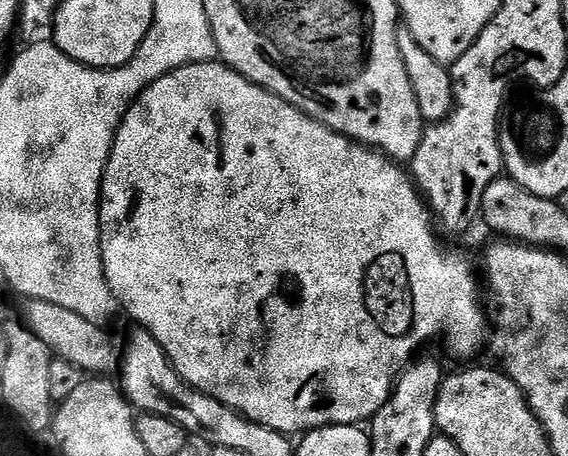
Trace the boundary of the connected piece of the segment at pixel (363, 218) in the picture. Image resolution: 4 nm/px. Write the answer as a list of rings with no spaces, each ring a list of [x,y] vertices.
[[[213,60],[213,61],[205,61],[205,62],[204,62],[204,63],[196,63],[196,64],[195,64],[195,65],[185,65],[185,66],[184,66],[184,67],[180,67],[180,68],[179,68],[179,69],[177,69],[177,70],[176,70],[176,71],[172,71],[172,72],[171,72],[171,73],[169,73],[169,74],[168,74],[168,75],[164,75],[164,76],[163,76],[163,77],[161,77],[161,78],[160,78],[160,79],[156,79],[156,83],[152,83],[152,84],[151,84],[151,85],[149,85],[149,86],[148,86],[148,87],[147,87],[147,89],[145,89],[145,91],[143,91],[143,92],[142,92],[142,93],[141,93],[141,95],[139,95],[139,97],[138,97],[138,98],[136,98],[136,99],[135,99],[135,100],[134,100],[134,103],[133,103],[133,105],[131,105],[131,107],[130,107],[130,109],[129,109],[129,111],[128,111],[128,112],[126,112],[126,117],[125,117],[125,118],[124,118],[124,119],[123,119],[123,120],[122,120],[122,122],[121,122],[121,123],[120,123],[120,127],[119,127],[119,128],[118,128],[118,134],[117,134],[117,135],[116,135],[116,139],[115,139],[115,140],[114,140],[114,146],[113,146],[113,147],[112,147],[112,151],[111,151],[111,152],[110,152],[110,158],[109,158],[109,159],[108,159],[108,163],[107,163],[107,164],[106,164],[106,170],[105,170],[105,171],[104,171],[104,175],[103,175],[103,176],[102,176],[102,199],[101,199],[101,202],[100,202],[100,204],[99,204],[99,206],[98,206],[98,210],[99,210],[99,211],[100,211],[100,227],[101,227],[101,228],[102,228],[102,262],[103,262],[103,263],[104,263],[104,275],[105,275],[105,276],[106,276],[106,278],[107,278],[107,279],[108,279],[108,287],[109,287],[109,288],[110,288],[110,289],[111,289],[111,291],[113,291],[113,292],[114,292],[114,300],[115,300],[115,302],[117,302],[117,304],[118,304],[118,305],[119,305],[119,306],[120,306],[120,309],[121,309],[121,312],[122,312],[122,309],[123,309],[123,311],[124,311],[124,312],[126,312],[126,313],[127,313],[127,315],[128,315],[128,316],[130,316],[130,317],[131,317],[131,319],[132,319],[132,320],[134,320],[134,321],[135,321],[135,322],[134,322],[134,323],[133,323],[133,324],[134,324],[134,325],[135,325],[135,326],[138,326],[138,327],[141,327],[141,328],[144,328],[144,329],[146,329],[146,330],[147,330],[147,332],[149,332],[149,333],[150,333],[150,335],[151,335],[151,337],[152,337],[152,339],[154,339],[154,340],[155,340],[155,341],[156,341],[156,343],[160,343],[160,347],[161,347],[161,348],[162,348],[162,349],[163,349],[163,351],[164,351],[164,352],[165,352],[165,353],[166,353],[166,358],[168,358],[168,359],[169,359],[169,361],[170,361],[170,366],[171,366],[171,367],[172,367],[172,368],[173,368],[173,369],[174,369],[174,370],[176,370],[176,372],[177,372],[177,373],[178,373],[178,375],[179,375],[179,377],[181,377],[181,378],[182,378],[182,380],[183,380],[183,381],[187,381],[187,382],[188,382],[188,383],[189,383],[189,385],[191,385],[191,386],[192,386],[192,388],[194,388],[194,389],[198,389],[198,390],[199,390],[199,391],[201,391],[201,392],[202,392],[202,393],[206,393],[206,394],[207,394],[207,395],[208,395],[208,396],[209,396],[209,397],[215,397],[215,399],[217,399],[217,400],[218,400],[218,401],[219,401],[219,402],[220,402],[220,403],[224,403],[224,404],[225,404],[225,405],[227,405],[227,407],[229,407],[229,409],[235,409],[235,411],[237,411],[237,412],[238,412],[238,413],[243,413],[243,415],[244,415],[244,416],[246,416],[246,417],[247,417],[247,418],[248,418],[248,420],[249,420],[249,421],[255,421],[255,422],[256,422],[256,423],[260,423],[260,424],[261,424],[261,425],[263,425],[263,426],[264,426],[264,427],[268,427],[268,428],[269,428],[269,429],[275,429],[275,431],[276,431],[276,432],[278,432],[278,433],[284,433],[284,434],[287,434],[287,435],[295,435],[295,434],[294,434],[294,433],[298,433],[298,434],[297,434],[297,435],[302,435],[302,434],[305,434],[305,433],[306,433],[306,432],[307,432],[307,431],[309,431],[309,430],[312,430],[312,429],[319,429],[319,428],[320,428],[320,427],[324,427],[324,426],[325,426],[325,425],[362,425],[362,424],[363,424],[363,423],[366,423],[366,422],[369,422],[369,421],[370,421],[370,420],[371,420],[371,419],[373,419],[373,418],[374,418],[374,416],[376,416],[376,414],[377,414],[377,413],[378,413],[378,412],[379,412],[379,411],[380,411],[380,407],[384,407],[384,403],[385,403],[385,402],[386,402],[386,400],[388,400],[388,399],[389,399],[389,398],[390,398],[390,391],[391,391],[391,389],[393,389],[393,388],[394,388],[394,383],[395,383],[395,381],[397,381],[397,379],[398,379],[398,374],[399,374],[399,373],[401,373],[401,372],[402,372],[402,370],[403,370],[403,369],[405,369],[405,368],[406,368],[406,366],[407,366],[407,364],[408,364],[408,356],[407,356],[407,357],[406,357],[406,329],[405,329],[405,327],[404,327],[404,326],[402,326],[402,325],[401,325],[401,323],[400,323],[400,322],[398,322],[398,308],[402,308],[402,309],[407,309],[407,311],[408,311],[408,312],[410,312],[410,314],[408,314],[408,315],[407,315],[407,317],[406,317],[406,325],[407,325],[407,327],[408,327],[408,328],[410,328],[410,337],[411,337],[411,339],[412,339],[412,340],[414,340],[414,341],[434,341],[434,340],[436,340],[436,339],[437,339],[437,337],[443,337],[443,339],[444,339],[444,340],[446,340],[446,345],[447,345],[447,347],[448,347],[448,348],[450,348],[450,353],[451,353],[451,355],[452,355],[452,356],[454,356],[454,357],[470,357],[470,356],[472,356],[472,355],[473,355],[473,353],[474,353],[474,352],[476,352],[476,351],[477,351],[477,349],[478,349],[478,348],[480,348],[480,347],[481,347],[481,345],[484,345],[484,342],[485,342],[485,341],[486,341],[486,340],[487,340],[487,337],[488,337],[488,318],[487,318],[487,316],[486,316],[486,314],[485,314],[485,312],[484,312],[484,309],[483,309],[483,306],[482,306],[482,305],[481,305],[481,304],[480,304],[480,281],[479,281],[479,278],[478,278],[478,281],[477,281],[477,279],[476,279],[476,278],[474,278],[474,269],[475,269],[475,273],[476,273],[476,265],[473,265],[473,263],[472,263],[472,262],[470,262],[470,261],[469,261],[469,259],[468,259],[468,258],[466,258],[466,257],[465,257],[465,255],[464,255],[464,254],[462,254],[462,253],[457,253],[457,251],[456,251],[456,250],[454,250],[454,249],[445,249],[445,247],[444,247],[444,246],[442,246],[442,245],[441,245],[441,243],[440,243],[440,242],[438,242],[438,241],[437,241],[437,239],[438,239],[438,240],[439,240],[439,238],[438,238],[438,237],[437,237],[437,236],[436,236],[436,225],[435,225],[435,222],[434,222],[434,221],[433,221],[433,220],[432,220],[432,214],[431,214],[431,212],[430,212],[430,210],[429,210],[429,209],[427,209],[427,207],[426,207],[426,202],[425,202],[425,201],[423,201],[423,200],[422,200],[422,195],[421,195],[421,193],[419,193],[419,192],[418,192],[418,190],[417,190],[417,188],[416,188],[416,186],[415,186],[415,184],[414,184],[414,182],[413,182],[413,180],[412,180],[412,177],[411,177],[411,174],[410,174],[410,173],[409,173],[409,172],[407,172],[407,170],[406,170],[406,169],[405,169],[405,168],[403,168],[403,166],[402,166],[402,165],[401,165],[401,164],[398,164],[398,163],[395,163],[395,162],[393,162],[393,161],[391,161],[391,160],[390,160],[390,158],[388,158],[388,157],[383,157],[383,156],[382,156],[382,154],[381,154],[381,153],[379,153],[379,152],[377,152],[377,151],[375,151],[375,150],[373,150],[373,149],[368,149],[368,148],[366,148],[366,146],[365,146],[365,145],[360,145],[360,144],[358,144],[358,142],[357,142],[357,141],[354,141],[354,140],[352,140],[352,139],[351,139],[351,138],[350,138],[350,137],[345,137],[345,135],[344,135],[344,134],[343,134],[343,133],[337,133],[337,132],[336,132],[336,131],[332,131],[332,130],[331,130],[331,129],[329,129],[329,127],[327,127],[327,125],[321,125],[321,123],[319,123],[319,122],[318,122],[318,121],[313,121],[313,119],[312,119],[312,118],[311,118],[311,117],[309,117],[309,115],[307,115],[307,114],[306,114],[306,113],[302,113],[302,112],[300,112],[300,110],[299,110],[299,109],[297,109],[297,108],[296,108],[296,107],[292,107],[292,103],[288,103],[288,102],[287,102],[287,101],[285,101],[285,100],[284,100],[284,99],[280,99],[280,98],[279,98],[279,97],[277,97],[277,96],[276,96],[276,95],[272,95],[272,94],[271,94],[271,93],[269,93],[269,91],[268,91],[268,90],[266,90],[266,89],[265,89],[265,88],[264,88],[264,87],[260,87],[260,86],[259,86],[259,85],[257,85],[257,84],[256,84],[256,83],[252,83],[252,82],[251,82],[251,81],[249,81],[249,80],[248,80],[248,79],[244,79],[244,75],[240,75],[240,74],[239,74],[239,73],[238,73],[238,72],[237,72],[237,71],[235,71],[235,69],[231,69],[231,68],[230,68],[230,66],[229,66],[229,65],[227,65],[227,64],[225,64],[225,63],[219,63],[219,62],[218,62],[218,61],[217,61],[217,60]]]

